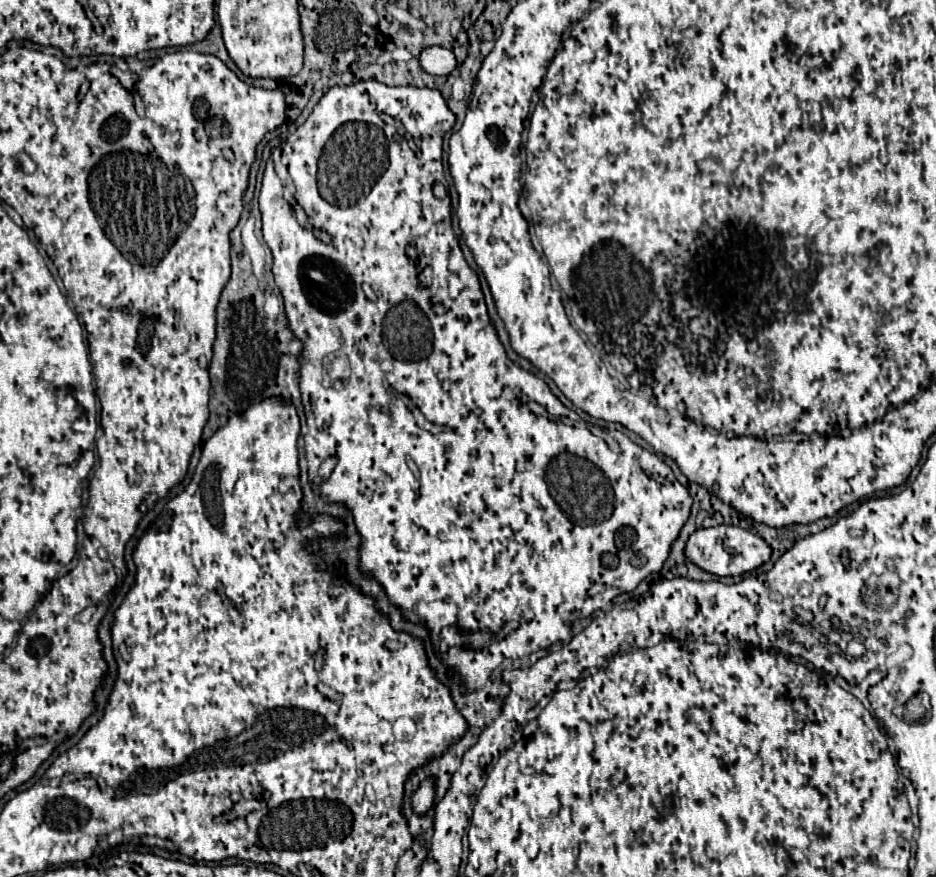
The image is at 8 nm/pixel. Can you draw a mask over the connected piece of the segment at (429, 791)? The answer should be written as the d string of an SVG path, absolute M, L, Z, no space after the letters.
M425 780L421 782L419 790L413 794L413 810L417 814L427 812L433 806L433 798L435 798L435 790L433 790L433 780Z

